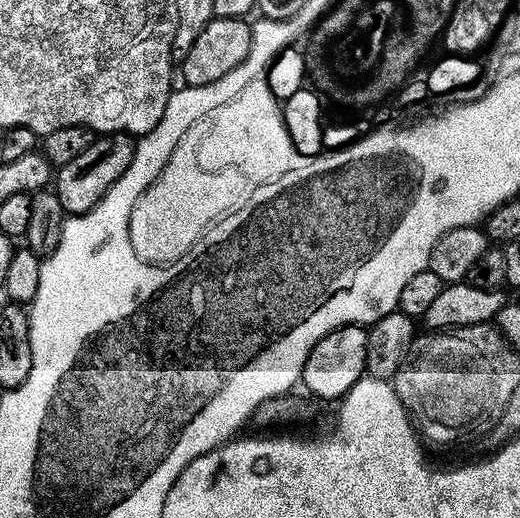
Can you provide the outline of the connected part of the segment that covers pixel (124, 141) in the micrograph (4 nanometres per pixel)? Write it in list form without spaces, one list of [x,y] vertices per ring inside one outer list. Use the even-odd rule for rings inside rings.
[[[105,133],[93,139],[90,147],[71,163],[59,166],[54,173],[54,192],[65,214],[79,215],[93,209],[126,171],[130,159],[134,159],[135,150],[133,134]]]

